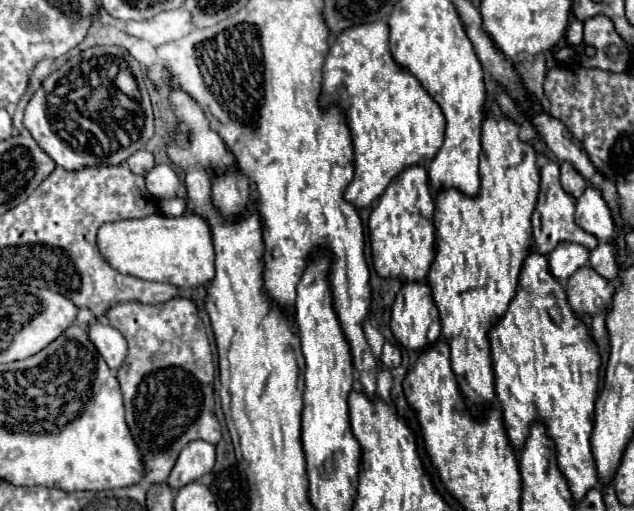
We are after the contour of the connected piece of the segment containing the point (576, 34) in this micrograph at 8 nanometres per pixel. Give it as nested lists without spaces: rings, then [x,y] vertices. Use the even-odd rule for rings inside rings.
[[[576,19],[570,21],[570,25],[566,29],[566,41],[572,47],[576,47],[576,45],[582,43],[582,23],[580,21],[576,21]]]

